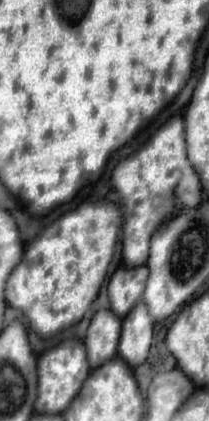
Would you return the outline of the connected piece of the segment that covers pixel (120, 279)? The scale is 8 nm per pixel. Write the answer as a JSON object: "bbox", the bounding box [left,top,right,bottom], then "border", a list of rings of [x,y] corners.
{"bbox":[107,266,147,320],"border":[[[137,266],[135,270],[119,268],[111,276],[107,288],[111,312],[123,320],[133,310],[133,306],[141,302],[145,282],[147,282],[147,266]]]}

